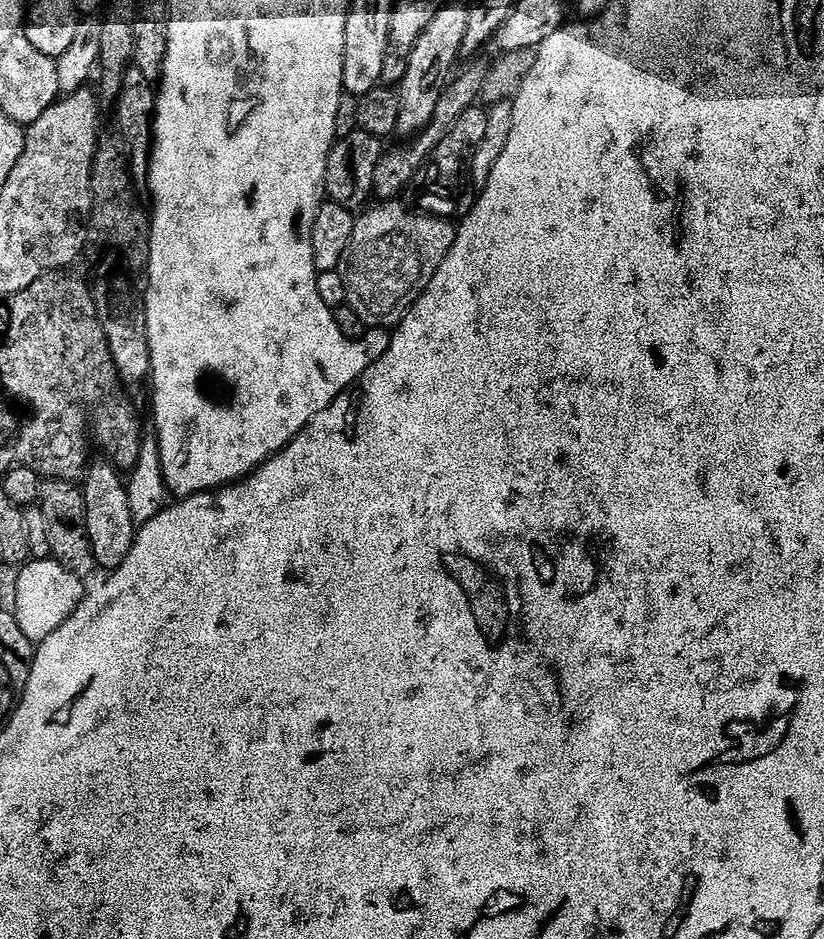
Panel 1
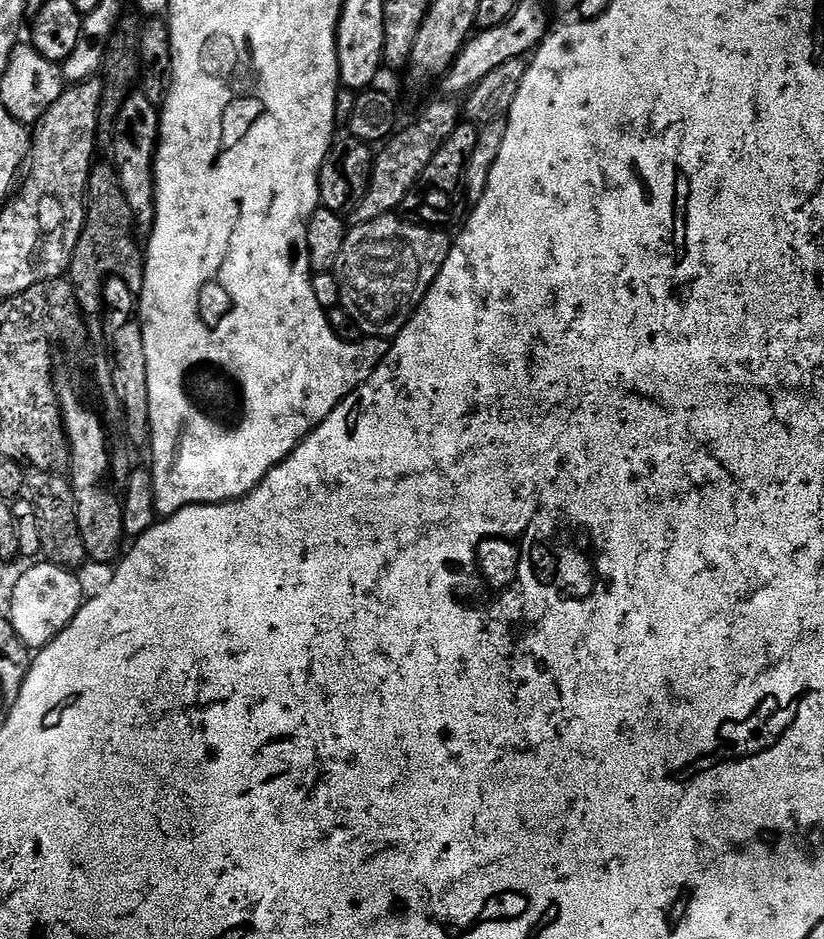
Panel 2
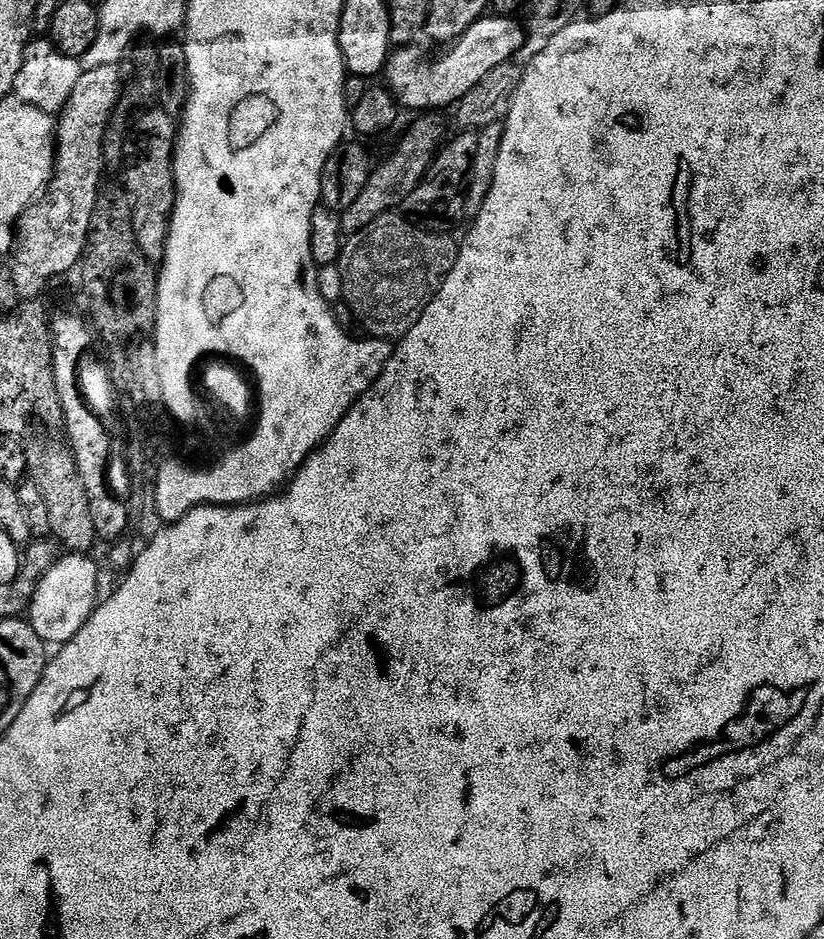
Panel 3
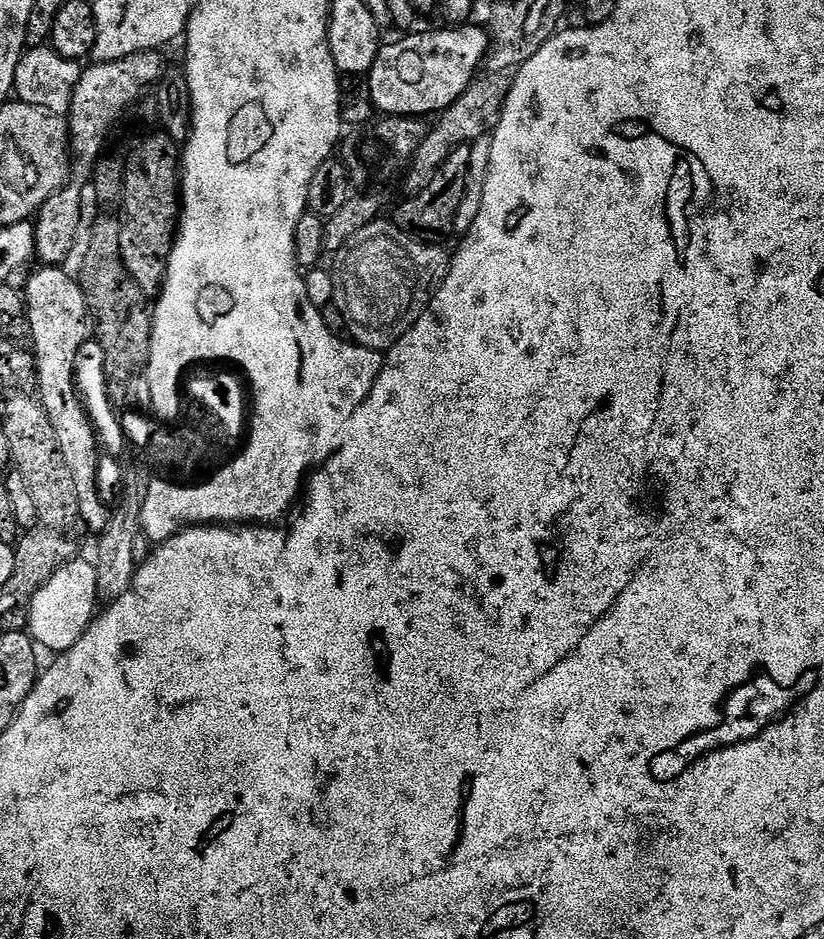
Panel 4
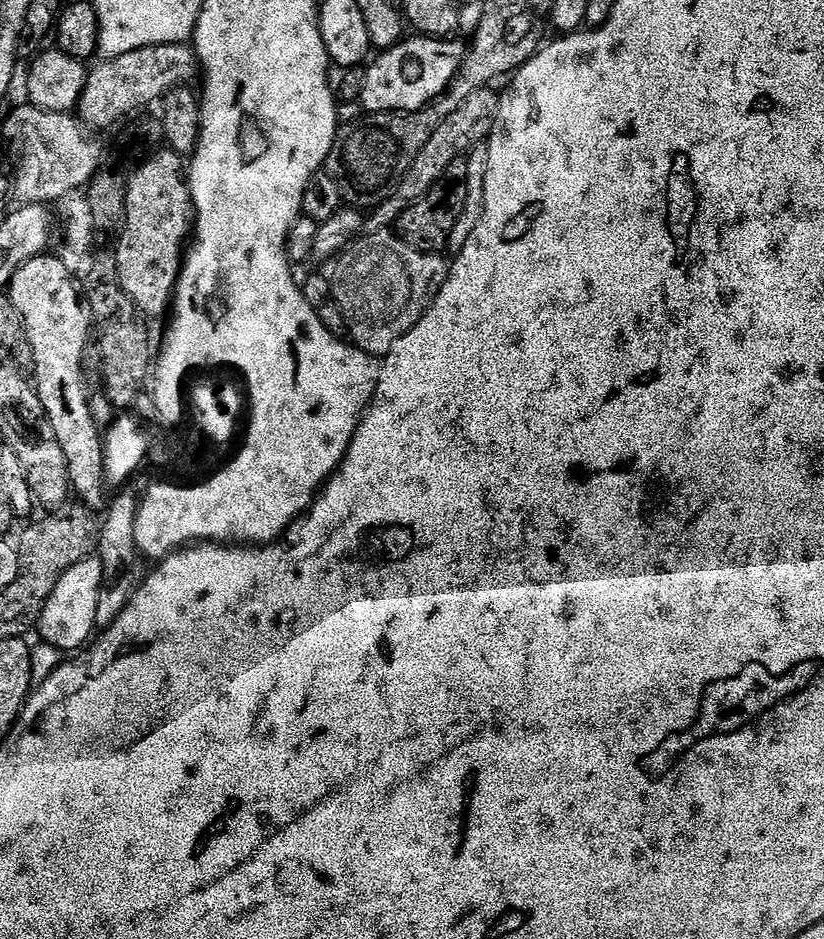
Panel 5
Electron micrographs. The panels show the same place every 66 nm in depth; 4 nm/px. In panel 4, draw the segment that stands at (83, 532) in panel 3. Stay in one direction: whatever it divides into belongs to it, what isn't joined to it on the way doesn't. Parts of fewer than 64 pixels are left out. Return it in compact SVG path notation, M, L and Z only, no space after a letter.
M22 396L9 400L8 413L4 416L4 436L8 439L17 473L30 488L39 523L45 528L64 532L80 520L77 489L58 444L57 431L45 414L43 405L32 400Z

